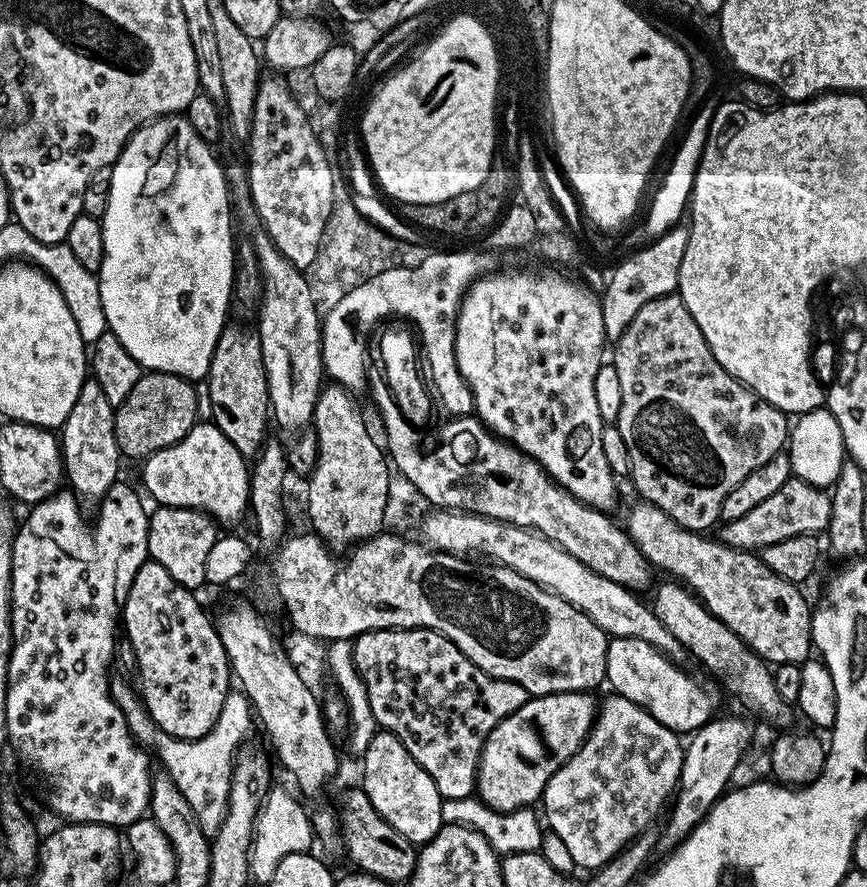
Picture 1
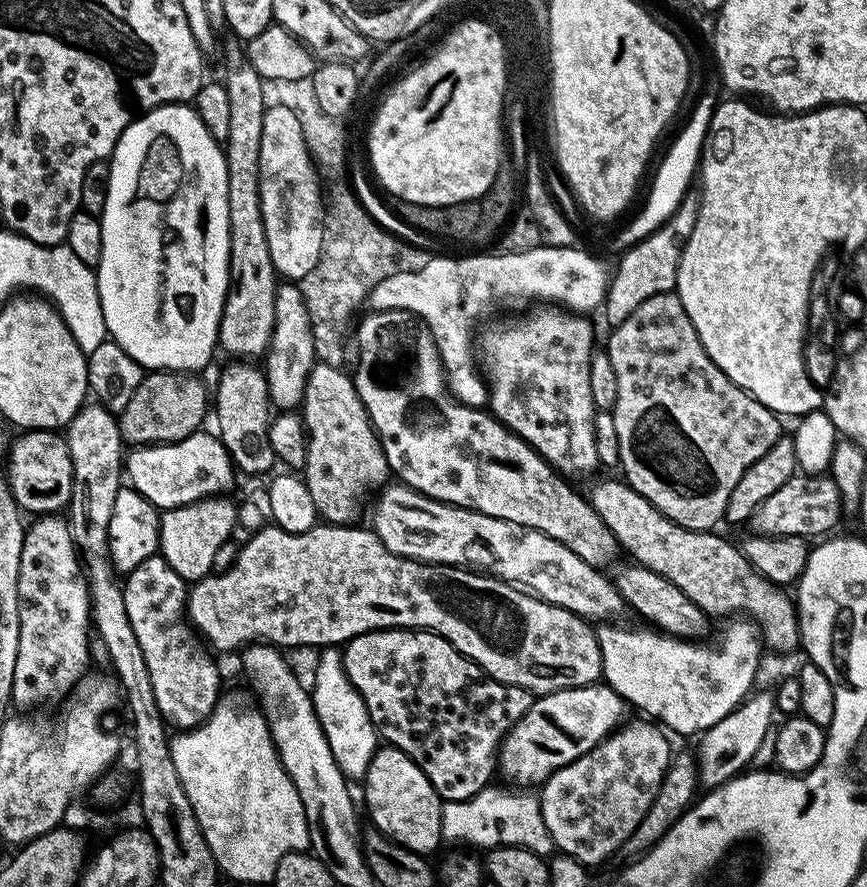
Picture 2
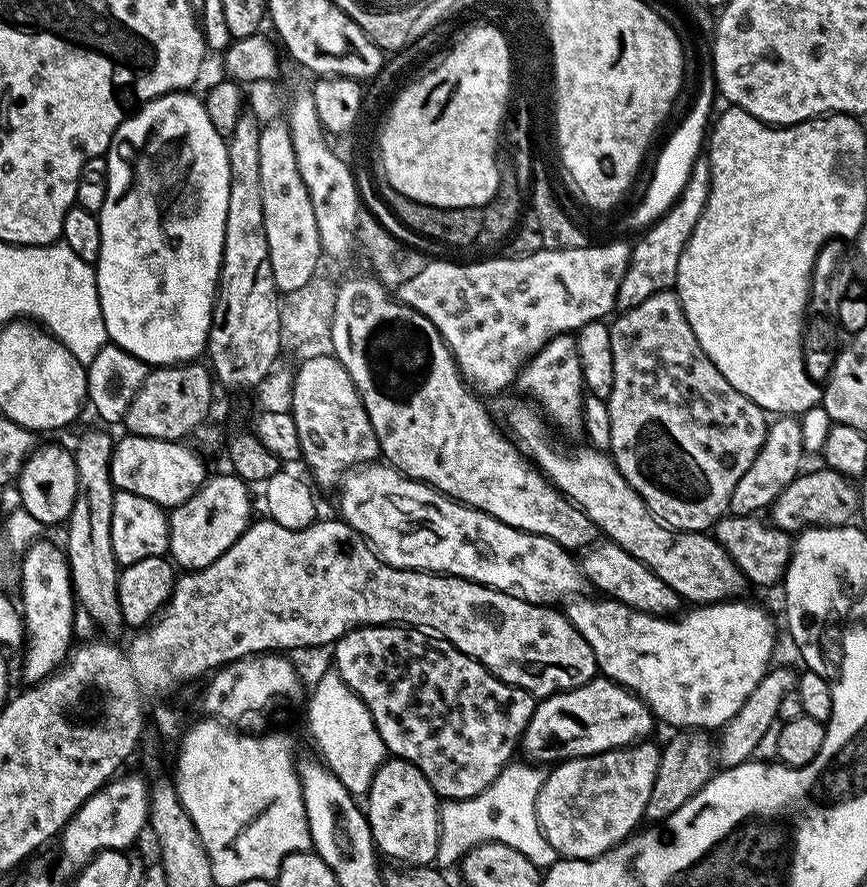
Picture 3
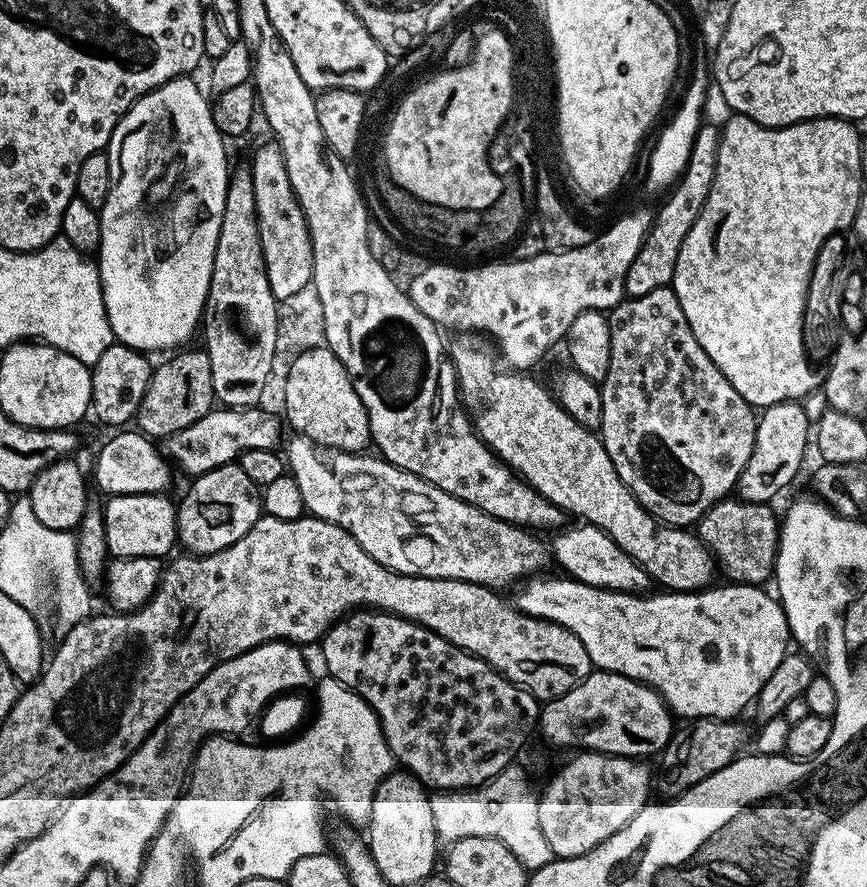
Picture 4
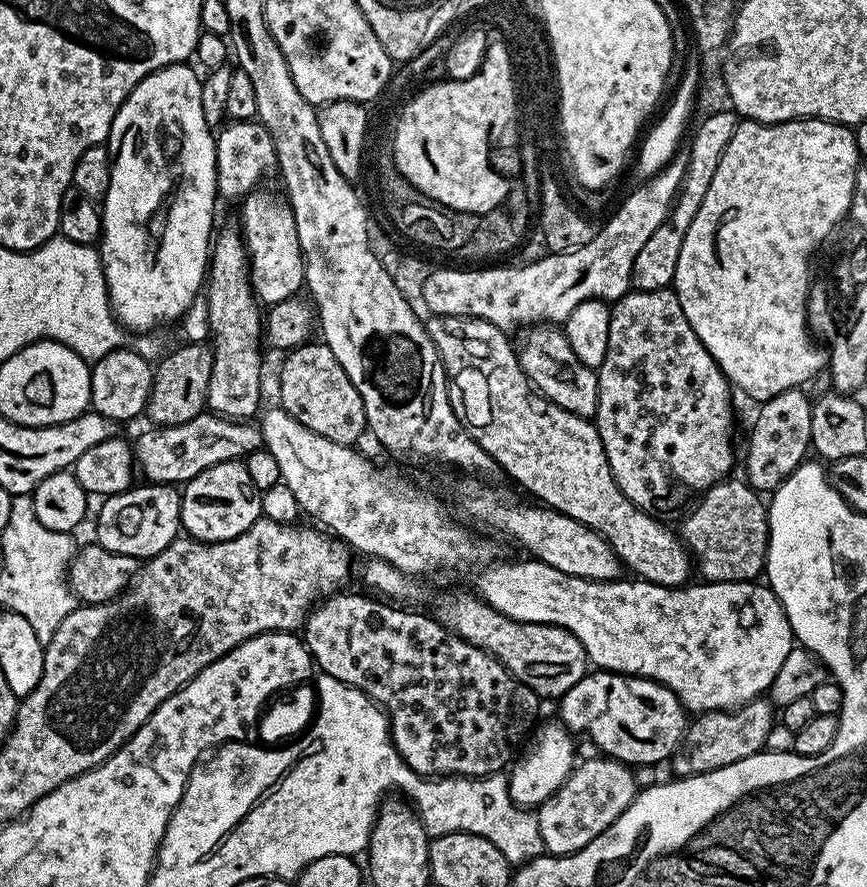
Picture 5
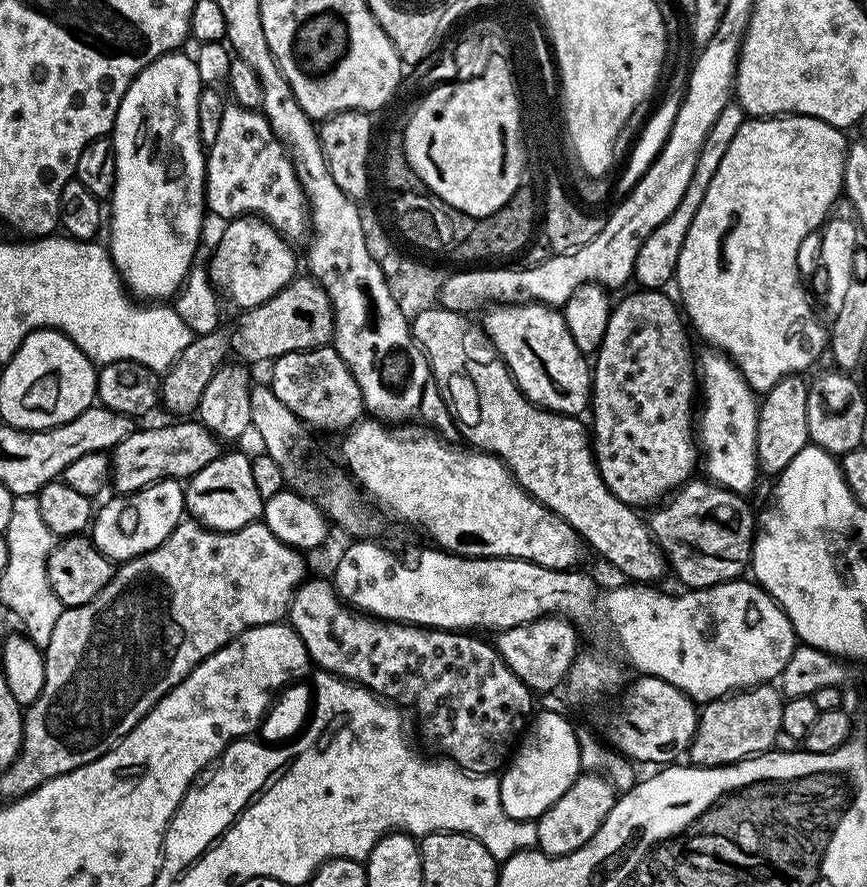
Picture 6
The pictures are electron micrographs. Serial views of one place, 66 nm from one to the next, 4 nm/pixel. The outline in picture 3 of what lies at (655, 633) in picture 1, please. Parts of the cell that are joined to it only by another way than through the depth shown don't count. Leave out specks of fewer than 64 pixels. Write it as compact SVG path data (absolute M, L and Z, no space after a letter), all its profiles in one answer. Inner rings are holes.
M373 462L348 469L337 485L336 494L339 510L337 513L342 521L364 537L381 560L395 568L418 569L462 577L464 580L476 581L488 588L498 589L511 597L530 601L531 604L545 606L557 603L556 600L560 596L576 596L589 589L589 582L577 559L553 539L507 526L484 511L466 507L428 484L418 483L402 475L387 463Z

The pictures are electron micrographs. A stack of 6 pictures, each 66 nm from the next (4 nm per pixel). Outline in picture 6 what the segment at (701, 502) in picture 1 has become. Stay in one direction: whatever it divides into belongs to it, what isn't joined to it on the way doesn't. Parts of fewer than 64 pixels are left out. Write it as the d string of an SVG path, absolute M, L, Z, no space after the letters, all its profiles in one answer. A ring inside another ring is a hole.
M664 290L635 291L615 301L605 337L594 353L590 432L594 437L596 465L606 486L622 502L641 506L693 479L696 444L692 399L698 396L698 372L694 367L694 352L692 356L688 349L685 321L677 301L673 297L672 301Z

